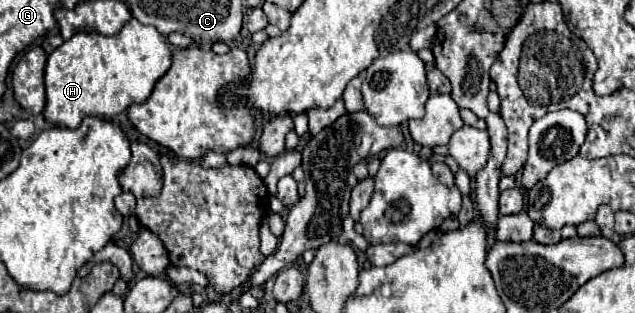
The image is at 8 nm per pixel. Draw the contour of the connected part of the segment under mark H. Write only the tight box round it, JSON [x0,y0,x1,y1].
[43,18,171,130]

